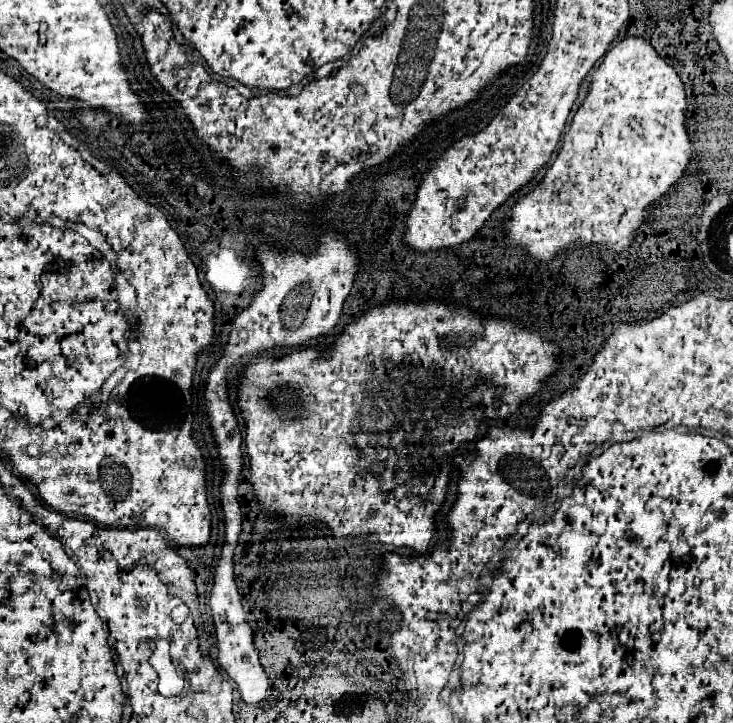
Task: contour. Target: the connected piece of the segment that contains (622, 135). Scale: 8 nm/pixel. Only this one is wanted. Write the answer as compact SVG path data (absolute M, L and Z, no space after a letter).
M625 36L603 58L601 66L593 72L591 90L575 112L567 130L565 142L547 168L543 182L533 192L525 194L511 210L511 220L505 222L507 244L523 246L527 256L549 262L563 246L581 238L585 244L601 244L609 252L625 250L639 224L645 222L645 208L663 196L683 174L691 158L691 142L685 130L687 98L677 72L653 50L641 36Z

